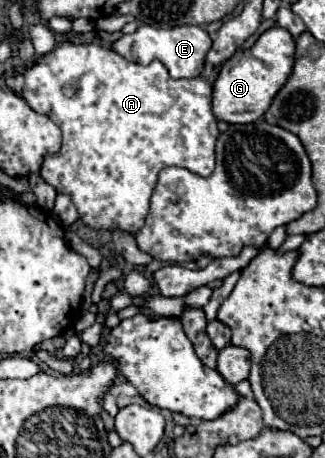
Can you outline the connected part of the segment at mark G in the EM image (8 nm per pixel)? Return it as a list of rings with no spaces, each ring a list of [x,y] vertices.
[[[281,27],[267,29],[247,51],[237,51],[221,65],[213,83],[213,113],[225,123],[253,123],[265,115],[275,93],[285,85],[295,61],[295,39]]]

